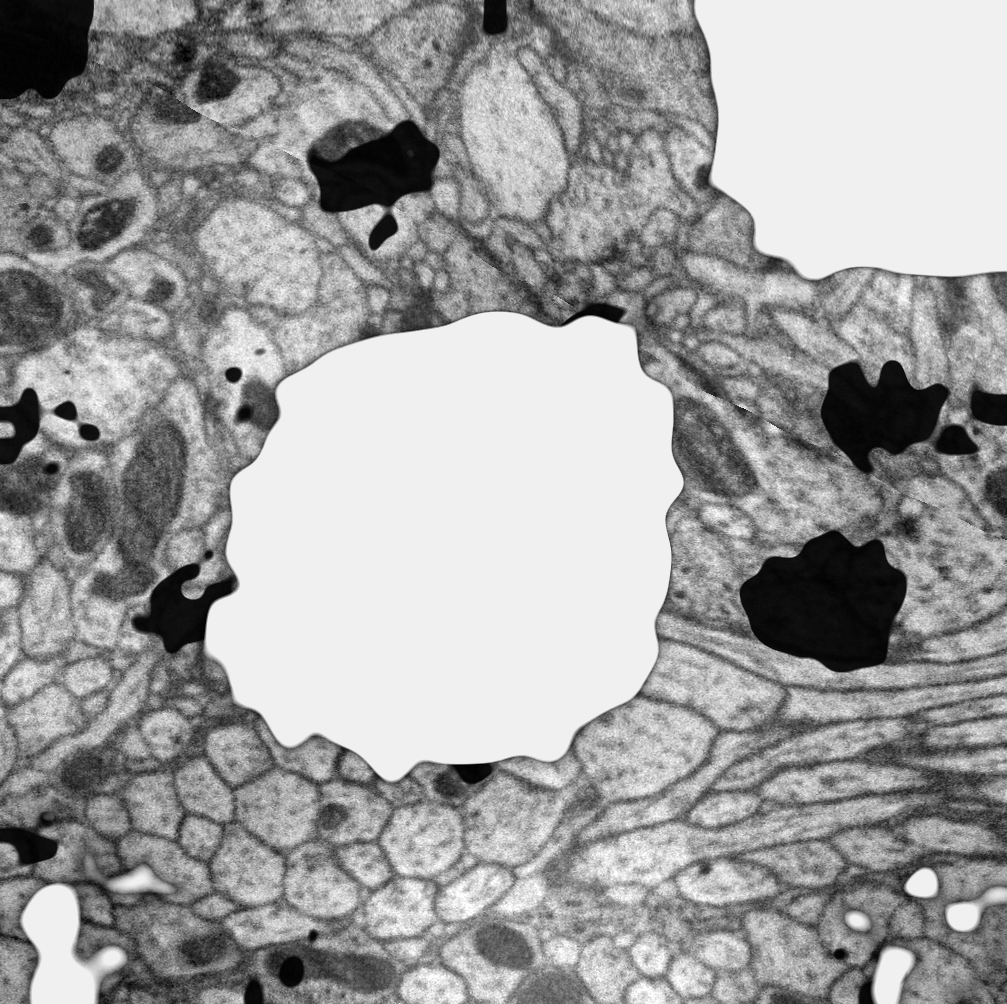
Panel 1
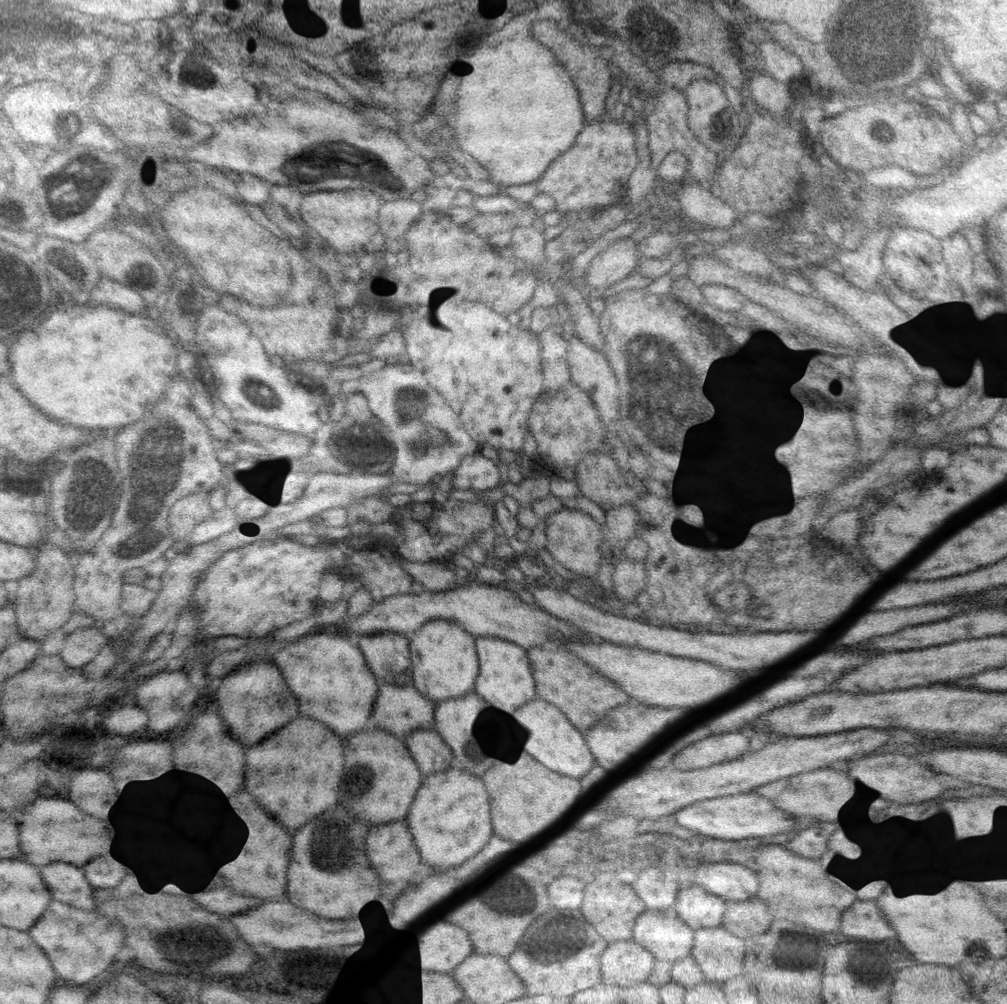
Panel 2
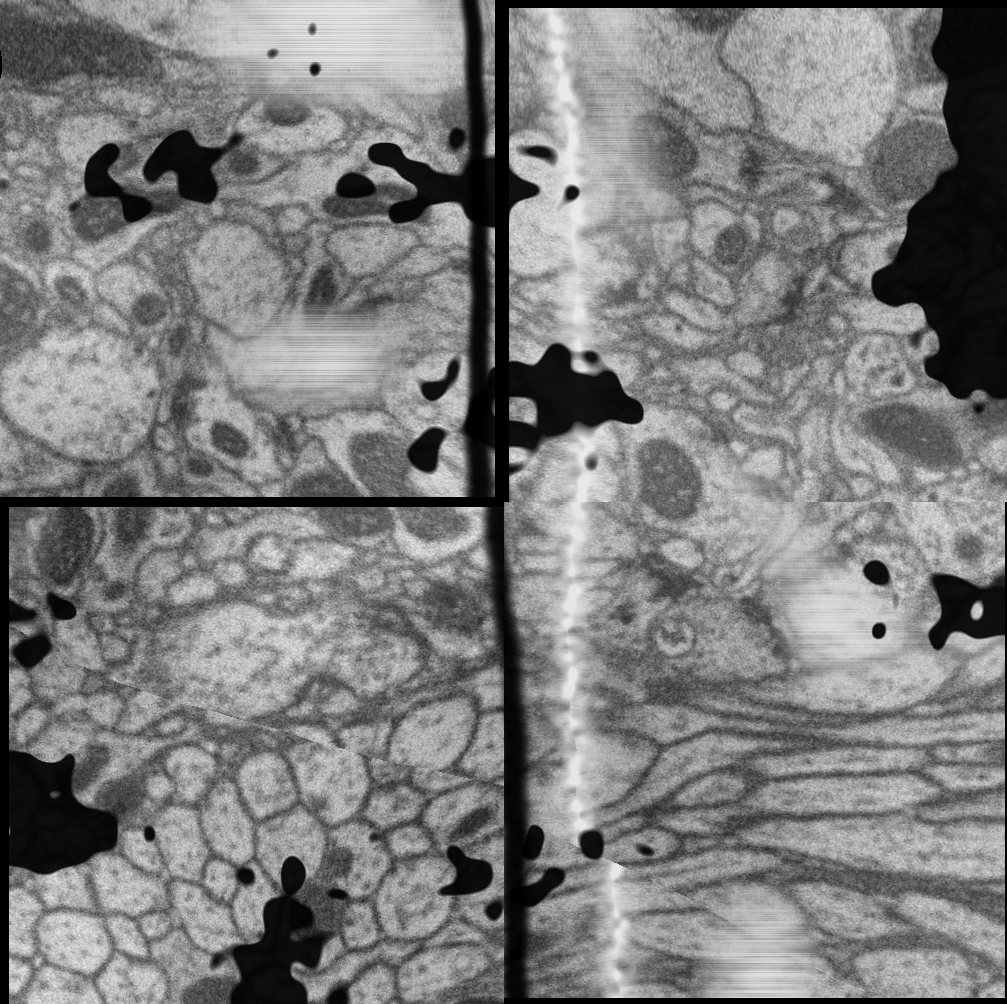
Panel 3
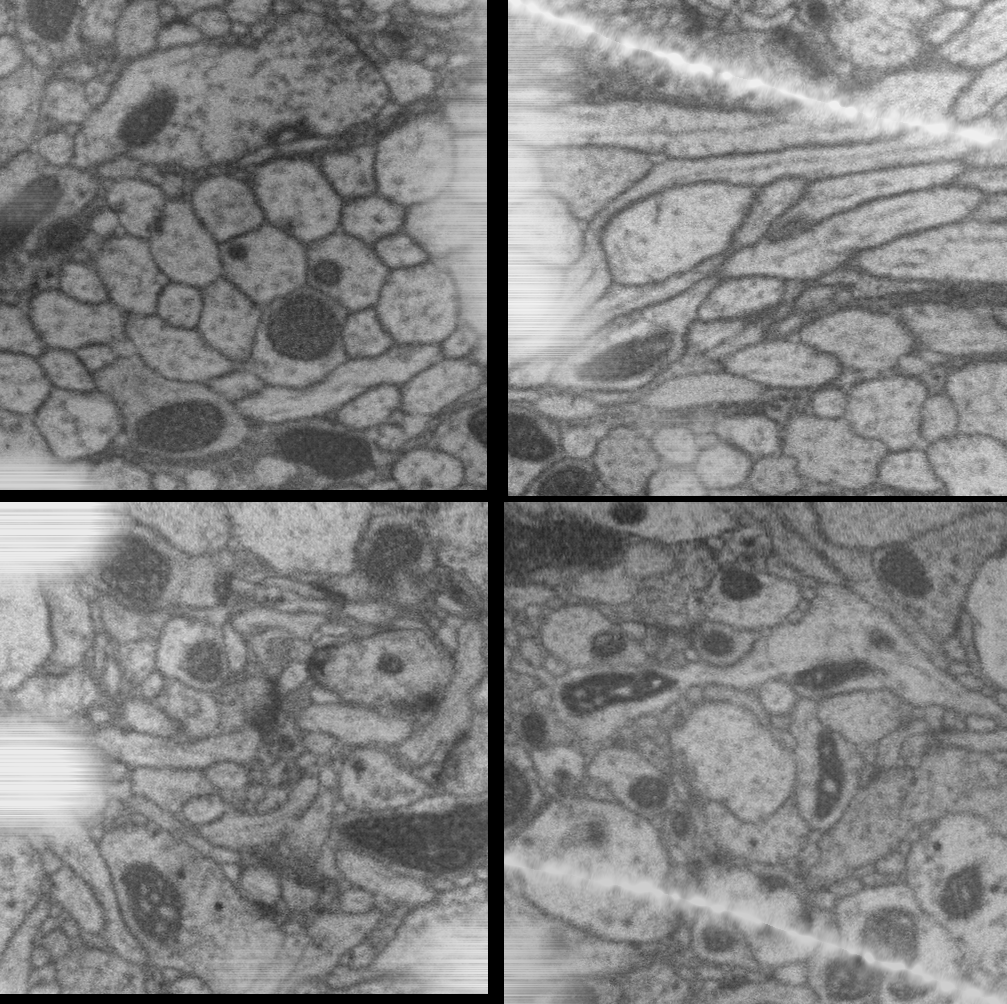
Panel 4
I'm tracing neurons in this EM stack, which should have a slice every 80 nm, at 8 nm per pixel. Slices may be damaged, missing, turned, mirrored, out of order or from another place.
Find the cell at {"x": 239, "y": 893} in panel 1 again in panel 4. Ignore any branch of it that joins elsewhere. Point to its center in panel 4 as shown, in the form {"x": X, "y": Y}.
{"x": 229, "y": 322}

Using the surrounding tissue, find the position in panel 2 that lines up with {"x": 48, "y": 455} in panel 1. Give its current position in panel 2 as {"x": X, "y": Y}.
{"x": 47, "y": 439}

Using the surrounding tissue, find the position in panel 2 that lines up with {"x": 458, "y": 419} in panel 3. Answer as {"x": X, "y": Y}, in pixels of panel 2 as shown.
{"x": 457, "y": 360}

